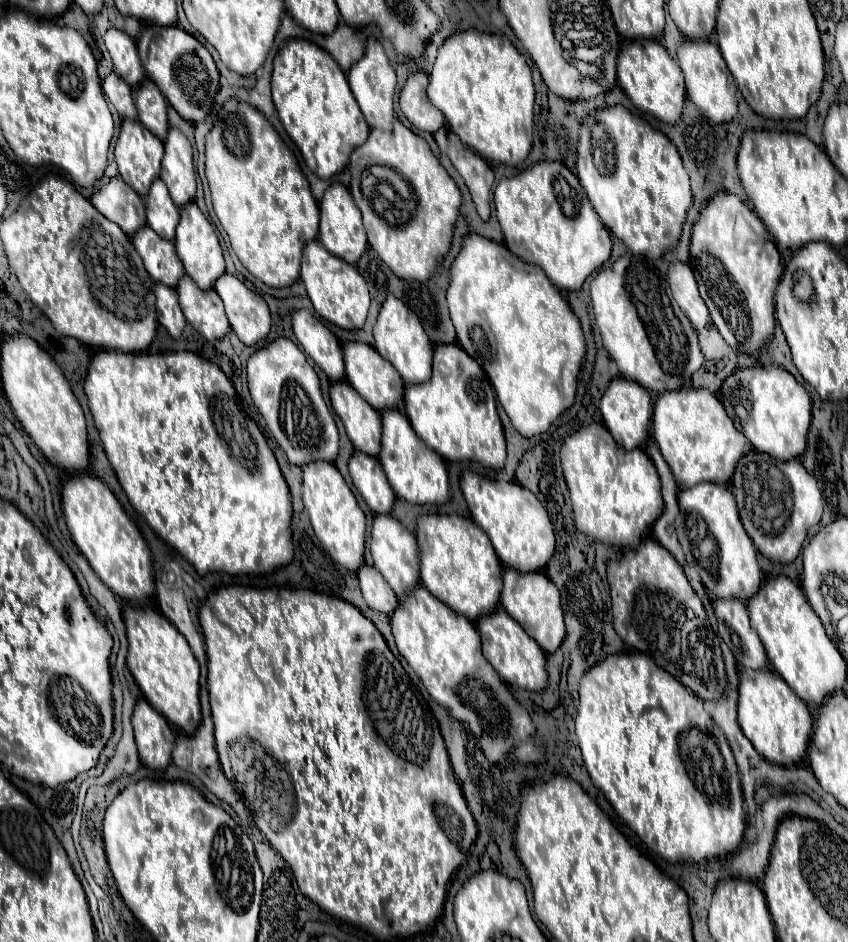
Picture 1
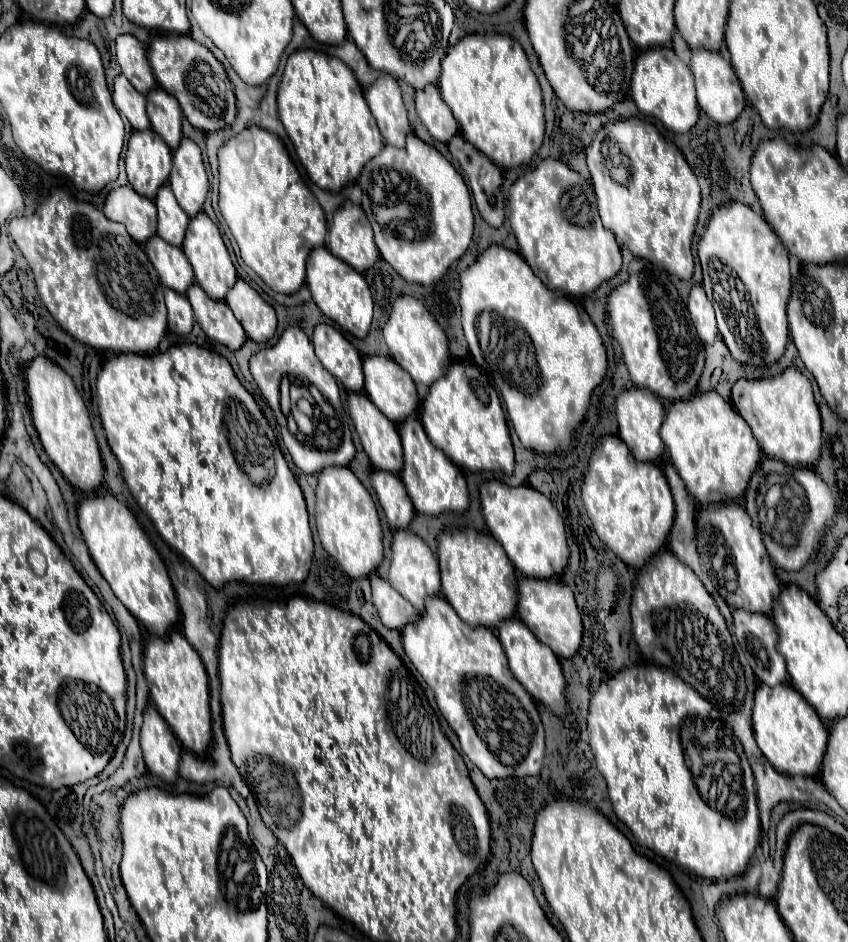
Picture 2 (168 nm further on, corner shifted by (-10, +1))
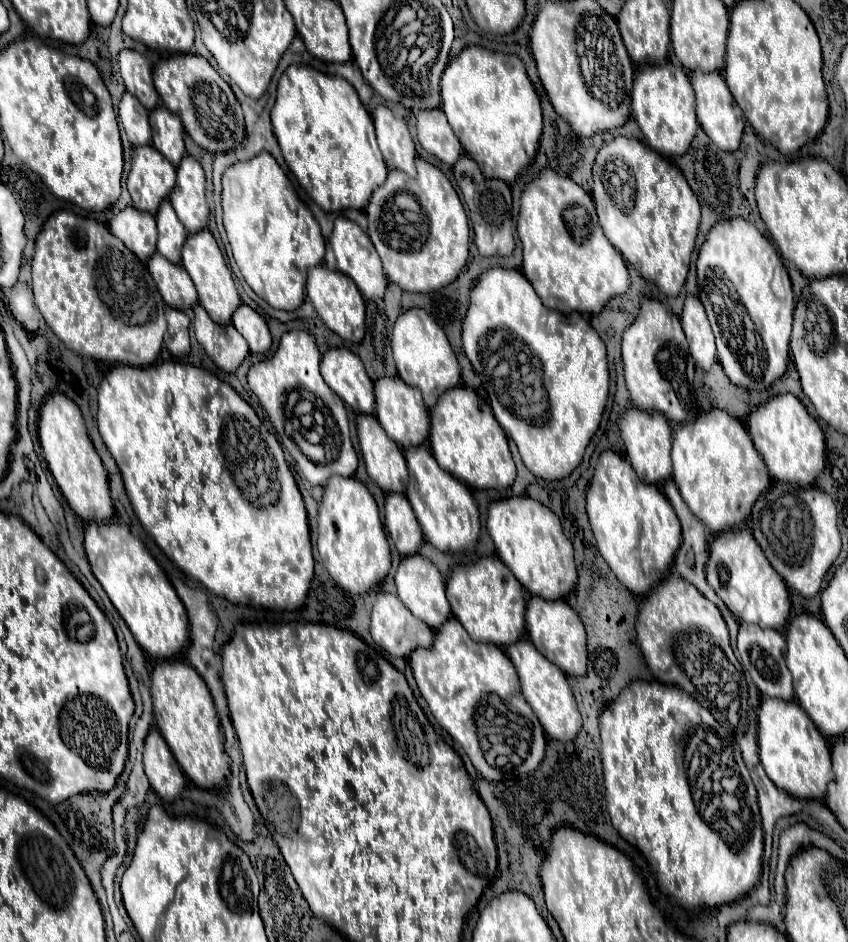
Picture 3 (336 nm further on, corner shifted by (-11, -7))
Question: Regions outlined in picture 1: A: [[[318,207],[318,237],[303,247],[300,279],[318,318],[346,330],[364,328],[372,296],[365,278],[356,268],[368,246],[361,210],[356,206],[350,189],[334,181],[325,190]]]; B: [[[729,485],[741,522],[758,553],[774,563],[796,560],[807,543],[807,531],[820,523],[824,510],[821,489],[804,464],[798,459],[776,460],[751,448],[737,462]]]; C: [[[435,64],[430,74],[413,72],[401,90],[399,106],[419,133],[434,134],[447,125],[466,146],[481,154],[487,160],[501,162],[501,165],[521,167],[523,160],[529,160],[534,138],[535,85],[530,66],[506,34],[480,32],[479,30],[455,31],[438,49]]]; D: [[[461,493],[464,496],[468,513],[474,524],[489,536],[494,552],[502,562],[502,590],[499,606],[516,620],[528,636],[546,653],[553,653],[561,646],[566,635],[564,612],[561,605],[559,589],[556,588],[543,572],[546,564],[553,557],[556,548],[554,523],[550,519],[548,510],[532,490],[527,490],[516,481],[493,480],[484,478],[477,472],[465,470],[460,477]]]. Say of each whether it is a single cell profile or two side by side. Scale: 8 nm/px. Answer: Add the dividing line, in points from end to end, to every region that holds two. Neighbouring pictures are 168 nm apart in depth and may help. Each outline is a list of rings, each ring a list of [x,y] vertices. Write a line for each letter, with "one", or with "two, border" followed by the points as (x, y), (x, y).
A: two, border (317, 238), (328, 251), (355, 265)
B: one
C: two, border (428, 74), (428, 86), (425, 90), (427, 99), (442, 114), (446, 124)
D: two, border (504, 567), (514, 567), (520, 571), (542, 571)

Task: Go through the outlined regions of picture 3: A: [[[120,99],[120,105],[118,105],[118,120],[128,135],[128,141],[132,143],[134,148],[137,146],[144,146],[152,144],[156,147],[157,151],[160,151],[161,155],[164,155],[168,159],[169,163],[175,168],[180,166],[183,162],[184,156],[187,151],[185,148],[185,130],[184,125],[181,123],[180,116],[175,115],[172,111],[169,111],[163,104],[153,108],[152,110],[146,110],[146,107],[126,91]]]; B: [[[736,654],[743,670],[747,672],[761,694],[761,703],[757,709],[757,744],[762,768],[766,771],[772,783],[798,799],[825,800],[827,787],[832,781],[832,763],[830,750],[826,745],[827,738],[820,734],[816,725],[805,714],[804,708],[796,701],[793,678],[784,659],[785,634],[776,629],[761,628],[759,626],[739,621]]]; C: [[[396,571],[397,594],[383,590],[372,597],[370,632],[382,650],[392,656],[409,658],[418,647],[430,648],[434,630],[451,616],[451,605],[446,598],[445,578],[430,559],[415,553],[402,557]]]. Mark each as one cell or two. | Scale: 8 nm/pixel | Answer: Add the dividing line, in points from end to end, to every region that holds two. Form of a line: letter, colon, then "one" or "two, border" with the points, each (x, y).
A: two, border (149, 110), (148, 124), (151, 133), (151, 143)
B: two, border (762, 697), (772, 696), (784, 700), (795, 700)
C: two, border (397, 594), (396, 596), (399, 600), (433, 630)

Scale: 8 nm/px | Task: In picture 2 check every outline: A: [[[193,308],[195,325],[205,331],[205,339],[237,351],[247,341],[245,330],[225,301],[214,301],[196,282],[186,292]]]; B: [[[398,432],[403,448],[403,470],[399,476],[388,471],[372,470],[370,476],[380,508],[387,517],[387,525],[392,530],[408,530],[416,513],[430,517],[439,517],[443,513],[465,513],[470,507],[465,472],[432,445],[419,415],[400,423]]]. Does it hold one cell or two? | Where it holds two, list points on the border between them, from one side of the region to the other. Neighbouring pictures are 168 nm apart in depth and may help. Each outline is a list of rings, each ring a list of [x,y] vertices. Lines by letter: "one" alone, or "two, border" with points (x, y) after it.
A: one
B: two, border (398, 476), (405, 487), (411, 506), (416, 512)

